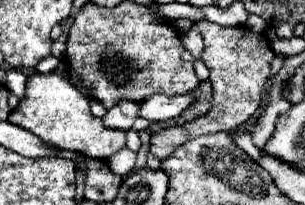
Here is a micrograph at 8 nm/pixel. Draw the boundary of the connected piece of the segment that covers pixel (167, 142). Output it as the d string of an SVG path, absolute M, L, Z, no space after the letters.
M200 21L194 27L204 37L204 51L200 59L210 69L210 85L212 85L214 103L206 115L178 127L168 127L152 135L150 151L160 161L166 159L178 145L190 139L196 139L208 133L218 133L218 131L234 131L240 123L250 119L252 113L258 109L262 85L270 75L270 63L274 59L274 51L270 49L270 41L262 33L252 33L246 27L222 27L210 21Z

